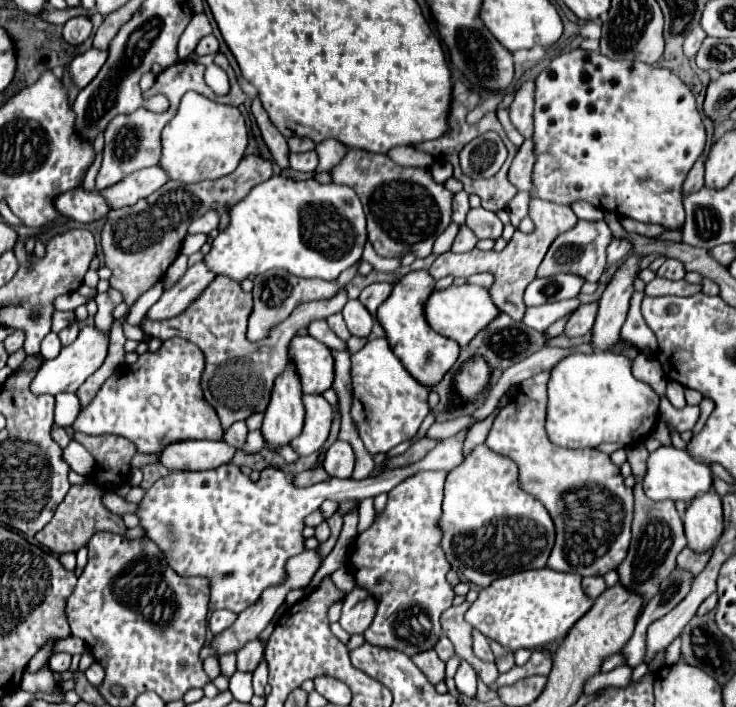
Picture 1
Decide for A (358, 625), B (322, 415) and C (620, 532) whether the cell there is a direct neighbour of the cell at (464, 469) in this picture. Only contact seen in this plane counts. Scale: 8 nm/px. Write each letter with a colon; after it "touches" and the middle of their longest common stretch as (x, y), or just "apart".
A: apart
B: apart
C: touches (530, 495)

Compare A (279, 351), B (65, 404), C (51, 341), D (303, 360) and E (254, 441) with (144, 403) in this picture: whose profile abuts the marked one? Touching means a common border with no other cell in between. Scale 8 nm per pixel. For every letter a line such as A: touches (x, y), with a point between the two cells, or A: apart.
A: touches (200, 376)
B: touches (77, 417)
C: apart
D: apart
E: apart

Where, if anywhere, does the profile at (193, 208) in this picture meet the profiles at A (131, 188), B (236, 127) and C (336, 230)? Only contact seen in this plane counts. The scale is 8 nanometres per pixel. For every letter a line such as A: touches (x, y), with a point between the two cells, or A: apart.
A: touches (143, 197)
B: touches (208, 179)
C: touches (244, 198)

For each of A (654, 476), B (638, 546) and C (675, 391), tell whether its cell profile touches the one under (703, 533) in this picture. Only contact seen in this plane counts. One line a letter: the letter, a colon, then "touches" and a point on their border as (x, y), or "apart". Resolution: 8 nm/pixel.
A: touches (699, 495)
B: touches (684, 531)
C: apart

